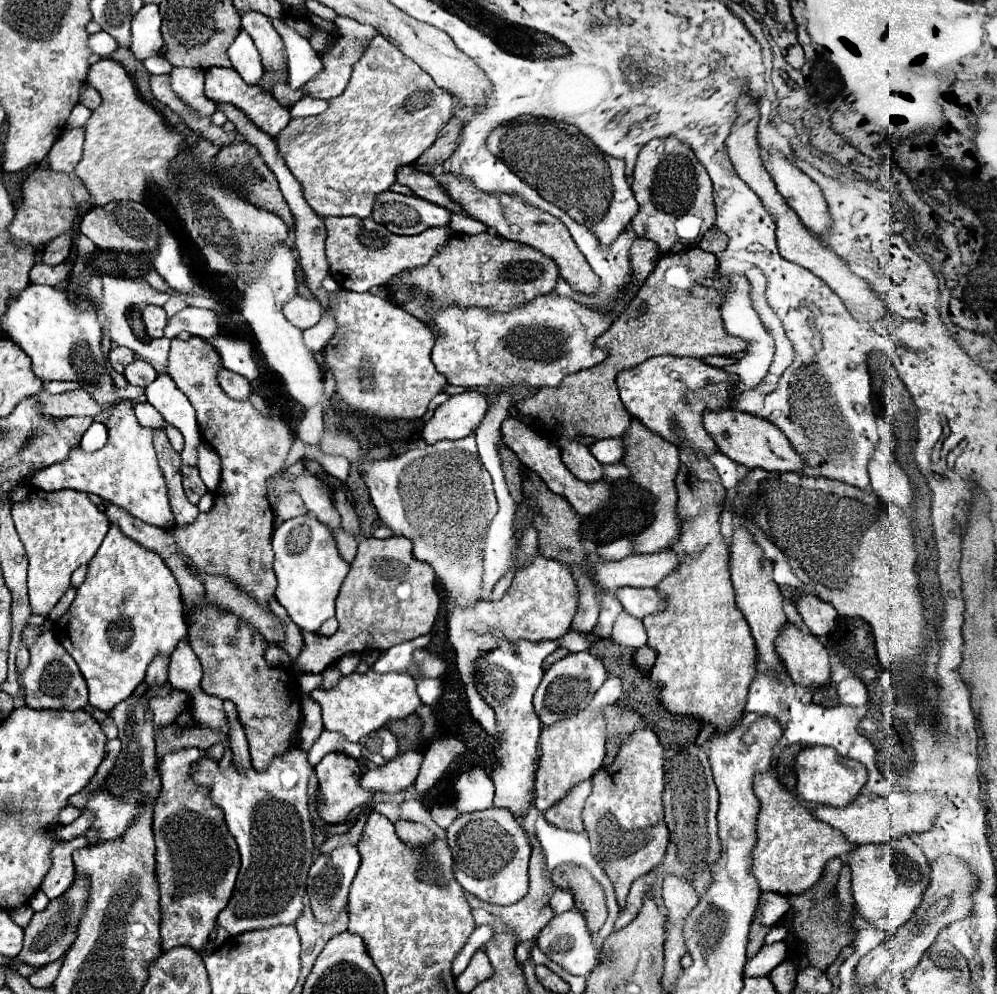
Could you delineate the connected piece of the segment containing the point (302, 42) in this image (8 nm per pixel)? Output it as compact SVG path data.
M282 18L272 20L276 30L280 32L284 44L286 44L286 54L288 54L288 84L292 88L300 88L300 82L306 78L314 78L316 70L322 68L322 60L318 52L310 46L306 38L298 38L298 34L286 26Z

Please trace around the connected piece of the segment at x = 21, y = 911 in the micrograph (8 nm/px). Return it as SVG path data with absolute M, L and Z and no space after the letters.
M20 906L20 908L16 908L16 910L10 912L10 916L14 918L14 922L20 928L26 928L28 926L28 920L32 920L32 914L34 914L34 910L30 906Z

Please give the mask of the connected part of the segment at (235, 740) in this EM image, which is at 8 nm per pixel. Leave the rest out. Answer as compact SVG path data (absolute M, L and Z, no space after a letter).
M224 700L224 714L226 714L228 728L230 728L230 748L232 748L232 754L234 754L234 762L248 768L250 766L250 752L248 752L246 734L242 730L236 706L230 700Z

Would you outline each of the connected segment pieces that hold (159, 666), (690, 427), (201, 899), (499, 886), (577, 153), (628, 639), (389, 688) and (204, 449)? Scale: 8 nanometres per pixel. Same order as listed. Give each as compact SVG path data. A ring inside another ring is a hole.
M156 658L156 660L148 666L148 672L146 672L148 690L162 686L166 680L168 680L168 662L166 662L164 658Z
M666 354L666 356L648 358L644 364L632 370L620 372L616 382L618 382L620 398L626 410L634 418L638 418L644 426L648 426L652 432L660 434L664 440L672 444L682 444L682 440L686 440L686 448L692 452L702 452L708 456L720 452L712 436L706 432L702 424L702 416L704 412L710 412L710 410L730 408L728 400L722 402L725 400L718 399L716 396L720 383L728 387L729 393L730 385L732 384L732 388L736 386L736 382L726 370L708 366L702 362L702 358ZM696 390L705 390L708 394L700 400L694 396Z
M180 748L170 750L160 758L160 778L162 778L162 792L154 806L154 838L156 838L156 878L160 884L160 906L162 906L162 922L160 922L160 936L162 936L162 950L176 948L176 946L192 946L196 952L202 952L210 932L216 926L216 916L228 904L234 882L240 870L240 854L236 840L226 828L224 812L214 806L208 798L208 792L200 788L192 776L190 766L202 756L196 748Z
M486 808L458 816L448 828L448 844L454 856L454 876L472 896L490 904L514 904L528 894L530 840L516 816L504 808Z
M544 118L512 120L492 130L486 146L516 176L536 188L542 198L556 200L574 220L590 226L602 246L610 246L638 210L638 202L624 174L624 162L606 156L572 124Z
M622 611L614 623L611 639L628 648L640 648L646 644L646 630L640 620Z
M368 670L362 676L342 676L336 688L322 690L322 687L319 687L312 691L310 696L322 706L324 728L342 734L348 742L358 742L364 734L380 730L390 720L402 720L422 706L422 700L416 694L416 680L410 674L400 672L376 674L374 670Z
M198 446L198 470L206 488L214 492L220 484L220 456L212 446Z

